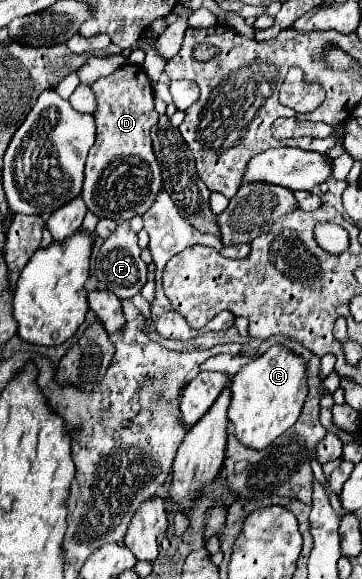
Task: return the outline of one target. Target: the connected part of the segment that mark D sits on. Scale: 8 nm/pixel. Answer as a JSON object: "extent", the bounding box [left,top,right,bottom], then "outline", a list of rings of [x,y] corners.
{"extent":[82,64,162,222],"outline":[[[124,64],[114,74],[94,82],[92,92],[98,102],[98,110],[94,114],[98,134],[96,134],[96,144],[90,148],[90,154],[86,160],[86,178],[84,178],[82,198],[86,208],[94,212],[98,218],[112,218],[116,222],[132,220],[134,216],[142,216],[152,206],[152,200],[156,200],[156,192],[160,192],[162,188],[160,166],[156,162],[156,156],[152,152],[152,142],[150,142],[150,128],[158,120],[158,114],[154,112],[152,84],[142,66]]]}

